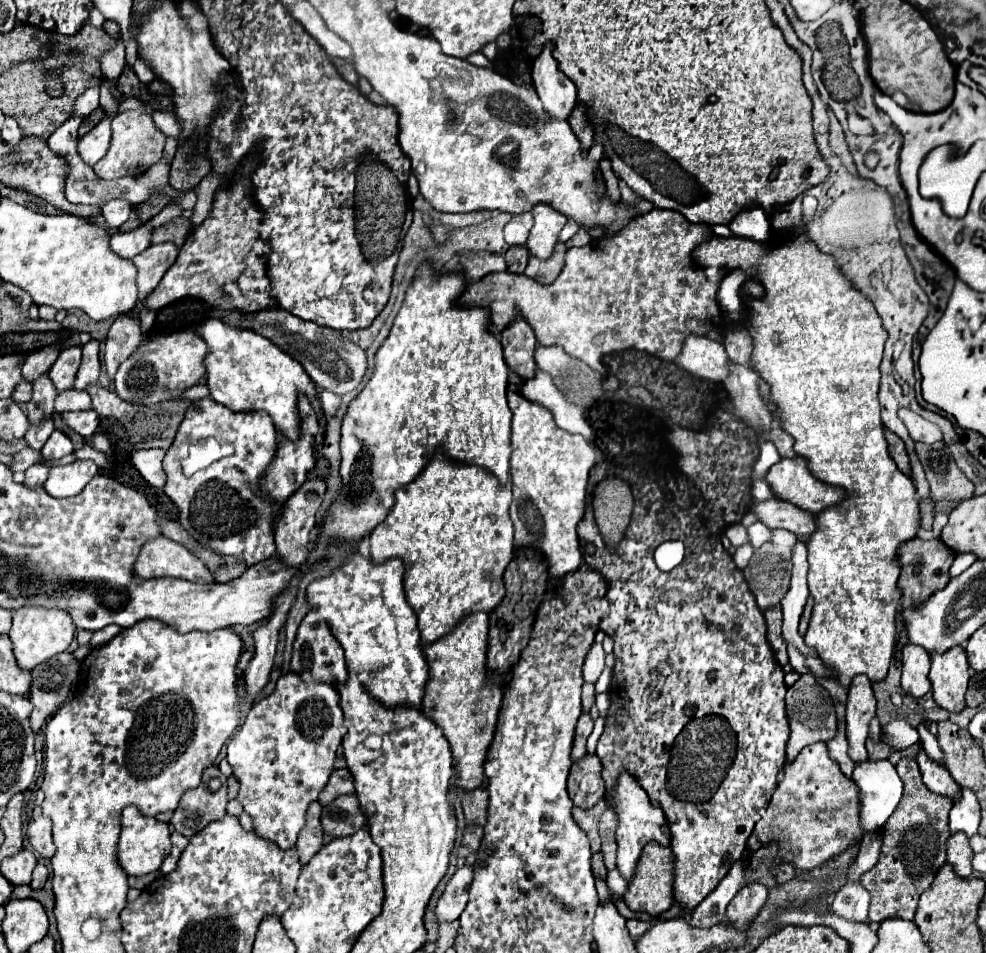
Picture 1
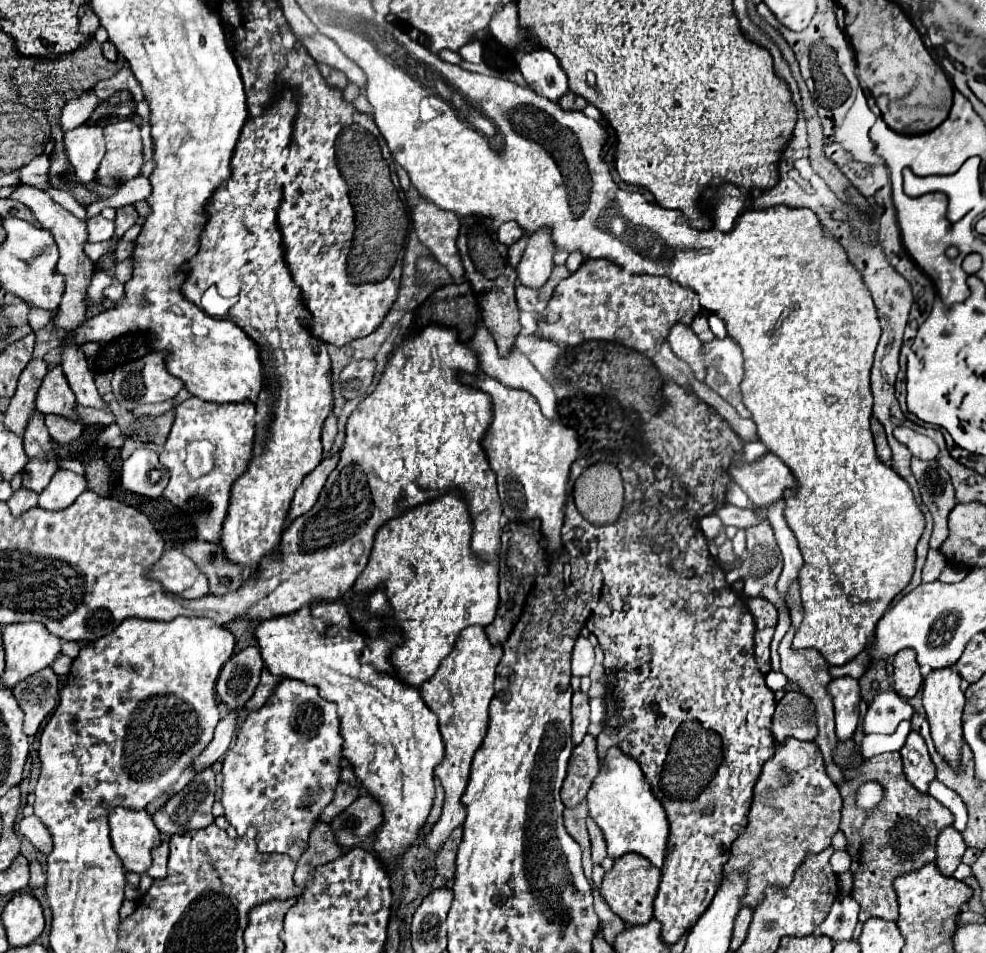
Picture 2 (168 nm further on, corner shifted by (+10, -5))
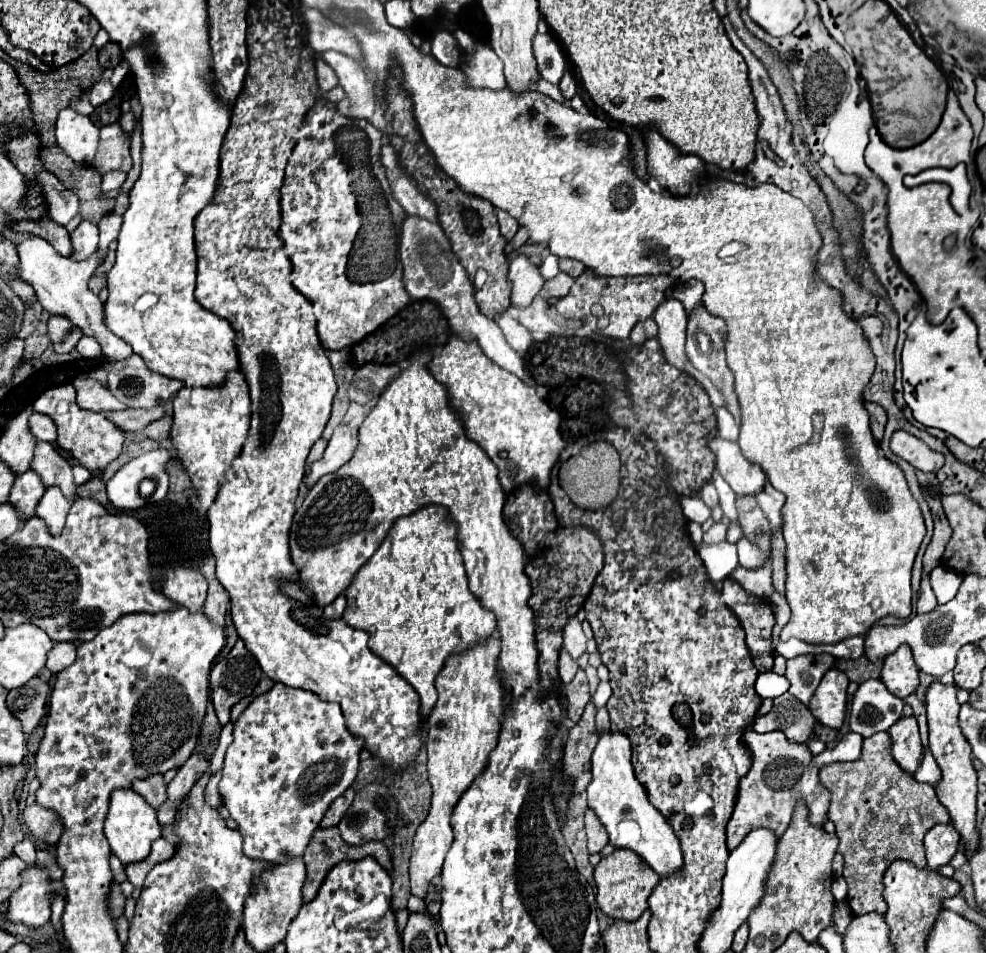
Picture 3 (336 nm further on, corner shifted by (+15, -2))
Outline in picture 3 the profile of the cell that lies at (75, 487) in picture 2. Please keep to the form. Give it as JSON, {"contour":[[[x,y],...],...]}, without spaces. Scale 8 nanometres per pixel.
{"contour":[[[47,488],[41,502],[37,504],[37,516],[45,520],[49,532],[53,536],[61,534],[61,530],[65,528],[65,518],[69,514],[71,502],[61,494],[61,490],[55,488]]]}

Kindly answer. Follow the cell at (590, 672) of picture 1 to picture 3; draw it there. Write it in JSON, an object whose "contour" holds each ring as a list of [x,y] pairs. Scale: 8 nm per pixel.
{"contour":[[[577,616],[567,620],[563,628],[563,644],[573,660],[577,660],[585,652],[585,634],[581,630],[581,622],[577,620]]]}

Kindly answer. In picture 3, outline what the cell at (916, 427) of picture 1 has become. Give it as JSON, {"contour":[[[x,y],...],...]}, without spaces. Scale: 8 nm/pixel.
{"contour":[[[897,430],[891,436],[889,448],[893,454],[907,460],[913,468],[917,468],[921,472],[937,472],[945,462],[943,454],[933,452],[925,442],[921,442],[919,438],[911,436],[905,430]]]}

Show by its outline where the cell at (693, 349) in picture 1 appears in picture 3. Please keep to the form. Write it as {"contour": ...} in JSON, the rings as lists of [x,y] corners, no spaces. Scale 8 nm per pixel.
{"contour":[[[665,298],[657,308],[655,322],[659,326],[657,340],[669,364],[683,370],[687,362],[685,354],[685,326],[687,326],[687,312],[679,300]]]}

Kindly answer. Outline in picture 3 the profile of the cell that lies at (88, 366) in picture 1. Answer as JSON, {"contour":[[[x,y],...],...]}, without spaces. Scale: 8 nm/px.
{"contour":[[[83,336],[83,338],[79,340],[79,344],[75,346],[75,350],[77,350],[83,358],[87,358],[87,360],[101,360],[101,358],[103,358],[103,352],[101,352],[99,342],[97,342],[95,338],[91,338],[91,336]]]}

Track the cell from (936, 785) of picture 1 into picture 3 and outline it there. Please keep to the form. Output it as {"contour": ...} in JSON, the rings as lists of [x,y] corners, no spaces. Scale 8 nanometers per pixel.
{"contour":[[[903,716],[899,722],[895,722],[889,730],[891,736],[891,754],[895,762],[903,768],[915,774],[921,760],[921,740],[919,740],[919,728],[915,716]]]}

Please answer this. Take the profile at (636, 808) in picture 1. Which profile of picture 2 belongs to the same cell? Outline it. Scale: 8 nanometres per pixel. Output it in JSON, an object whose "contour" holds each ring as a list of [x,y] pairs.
{"contour":[[[610,749],[604,769],[600,769],[600,775],[594,779],[586,799],[590,817],[604,833],[610,859],[635,852],[646,857],[656,867],[662,867],[668,841],[668,819],[660,801],[652,795],[650,785],[644,783],[642,769],[634,759],[620,753],[620,749]]]}

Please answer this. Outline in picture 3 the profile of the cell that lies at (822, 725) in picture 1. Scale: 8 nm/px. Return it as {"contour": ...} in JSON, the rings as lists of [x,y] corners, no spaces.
{"contour":[[[789,692],[775,698],[771,712],[753,722],[755,732],[781,730],[793,744],[805,744],[813,734],[813,726],[815,718],[809,708],[803,702],[797,702]]]}

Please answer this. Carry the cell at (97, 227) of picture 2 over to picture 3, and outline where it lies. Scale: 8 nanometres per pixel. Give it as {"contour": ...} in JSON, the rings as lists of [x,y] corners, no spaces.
{"contour":[[[81,222],[73,232],[71,232],[71,246],[73,254],[69,258],[75,258],[77,262],[87,260],[91,254],[97,252],[97,242],[99,242],[99,228],[91,222]]]}

